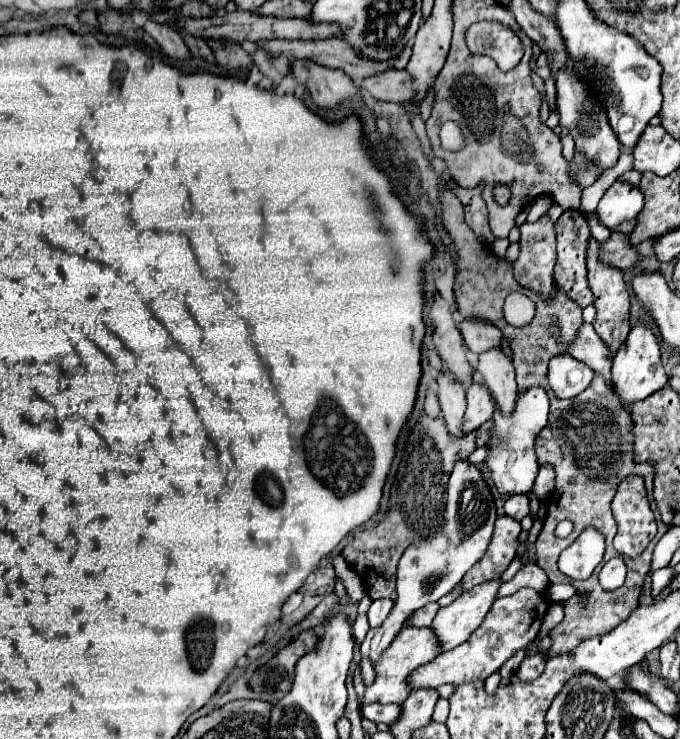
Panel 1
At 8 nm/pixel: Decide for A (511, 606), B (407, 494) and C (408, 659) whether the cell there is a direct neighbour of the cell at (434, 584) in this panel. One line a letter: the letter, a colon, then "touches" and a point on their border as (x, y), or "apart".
A: apart
B: touches (431, 535)
C: touches (389, 645)

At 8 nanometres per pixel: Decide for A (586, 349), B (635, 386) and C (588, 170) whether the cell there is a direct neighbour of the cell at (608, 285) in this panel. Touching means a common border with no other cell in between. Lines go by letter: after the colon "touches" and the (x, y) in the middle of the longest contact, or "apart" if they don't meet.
A: touches (601, 339)
B: touches (623, 341)
C: apart

